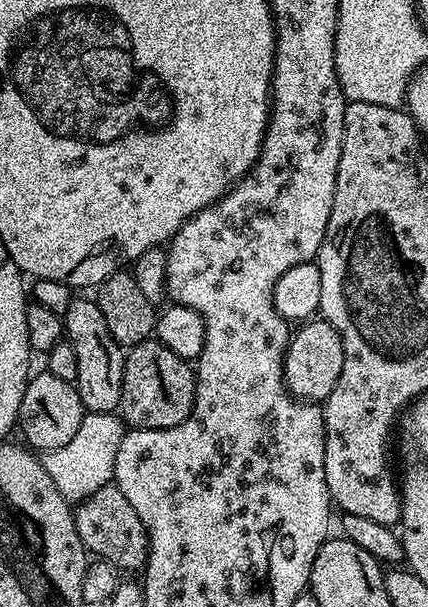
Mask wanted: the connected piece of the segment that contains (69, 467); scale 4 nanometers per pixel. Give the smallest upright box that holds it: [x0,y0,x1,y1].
[43,412,126,503]

